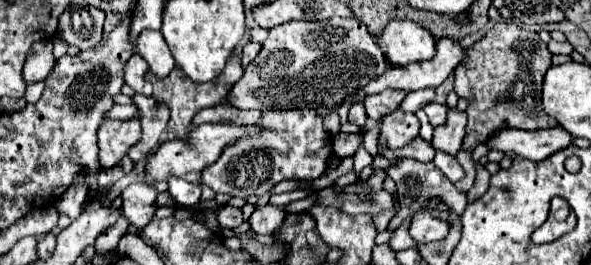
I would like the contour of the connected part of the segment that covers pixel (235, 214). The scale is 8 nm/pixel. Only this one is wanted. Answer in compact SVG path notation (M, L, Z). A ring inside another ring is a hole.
M230 204L220 206L218 212L216 212L216 218L218 218L220 226L224 226L224 228L236 228L244 222L242 220L242 208L236 208L236 206L230 206Z

